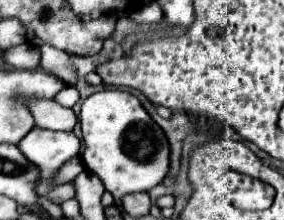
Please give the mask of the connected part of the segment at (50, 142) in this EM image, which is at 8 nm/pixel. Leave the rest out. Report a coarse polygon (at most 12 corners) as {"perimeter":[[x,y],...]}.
{"perimeter":[[35,126],[17,148],[41,168],[37,196],[55,204],[75,188],[55,188],[61,164],[79,154],[73,132]]}

